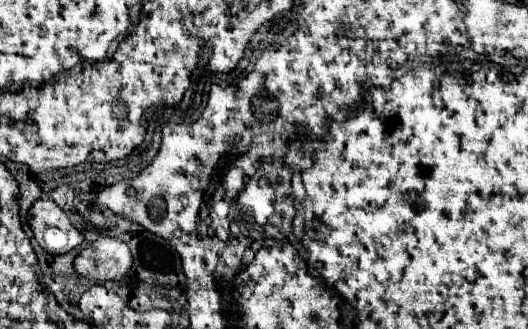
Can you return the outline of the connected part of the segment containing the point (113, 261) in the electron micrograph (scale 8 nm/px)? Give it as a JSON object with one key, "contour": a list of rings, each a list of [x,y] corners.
{"contour":[[[98,237],[76,255],[74,267],[78,275],[88,277],[94,283],[118,281],[132,267],[132,255],[128,245],[120,239]]]}

